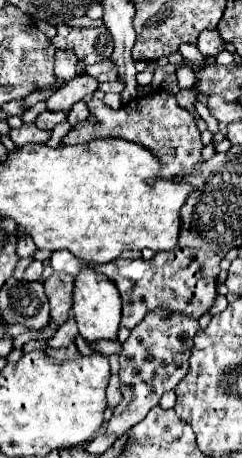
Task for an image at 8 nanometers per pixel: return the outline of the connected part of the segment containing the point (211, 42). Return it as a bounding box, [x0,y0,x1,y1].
[198,29,226,59]

